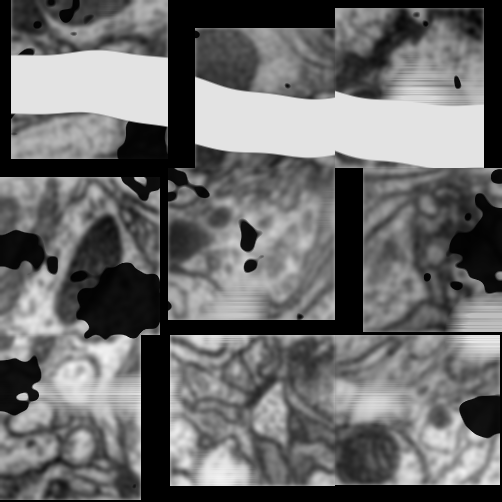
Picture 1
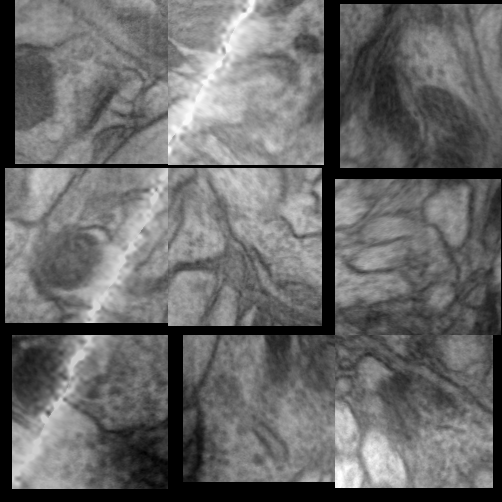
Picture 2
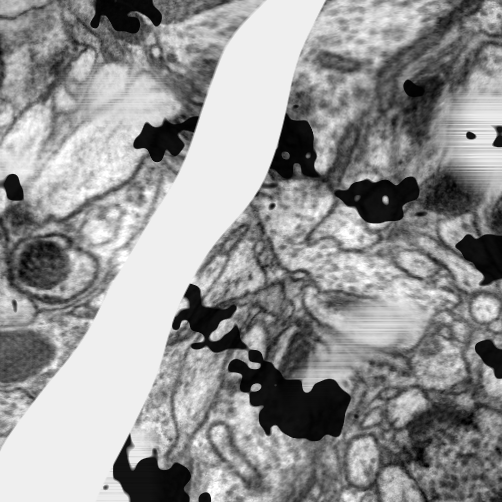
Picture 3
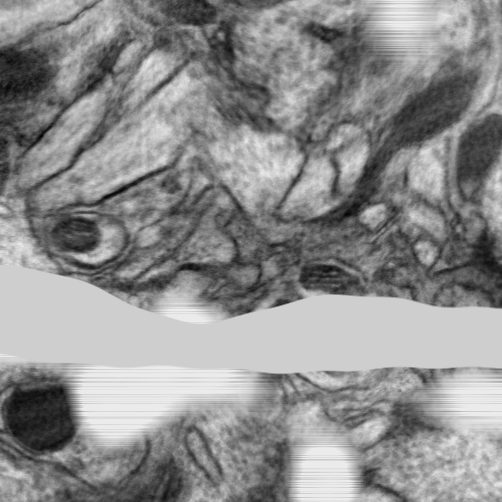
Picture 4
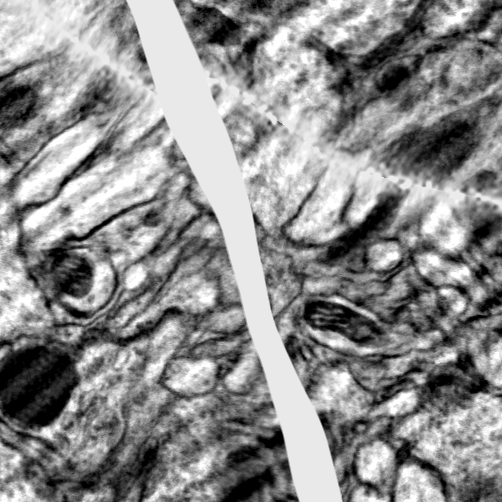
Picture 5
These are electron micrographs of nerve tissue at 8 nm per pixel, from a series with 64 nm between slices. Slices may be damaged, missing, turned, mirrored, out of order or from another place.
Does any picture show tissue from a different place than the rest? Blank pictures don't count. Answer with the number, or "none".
none

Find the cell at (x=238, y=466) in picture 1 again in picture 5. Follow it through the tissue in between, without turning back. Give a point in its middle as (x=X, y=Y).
(x=416, y=489)

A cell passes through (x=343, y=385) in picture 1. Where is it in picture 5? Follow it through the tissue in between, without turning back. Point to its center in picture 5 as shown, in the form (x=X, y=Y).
(x=64, y=154)

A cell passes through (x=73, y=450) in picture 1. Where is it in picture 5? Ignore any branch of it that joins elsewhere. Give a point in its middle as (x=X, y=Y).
(x=454, y=301)

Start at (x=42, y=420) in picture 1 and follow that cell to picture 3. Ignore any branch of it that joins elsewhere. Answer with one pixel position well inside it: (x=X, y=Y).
(x=418, y=264)

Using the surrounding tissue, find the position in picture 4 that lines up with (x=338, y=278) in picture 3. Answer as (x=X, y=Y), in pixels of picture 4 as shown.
(x=314, y=250)

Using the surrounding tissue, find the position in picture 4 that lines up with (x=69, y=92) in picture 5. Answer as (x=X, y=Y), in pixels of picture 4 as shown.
(x=74, y=62)

